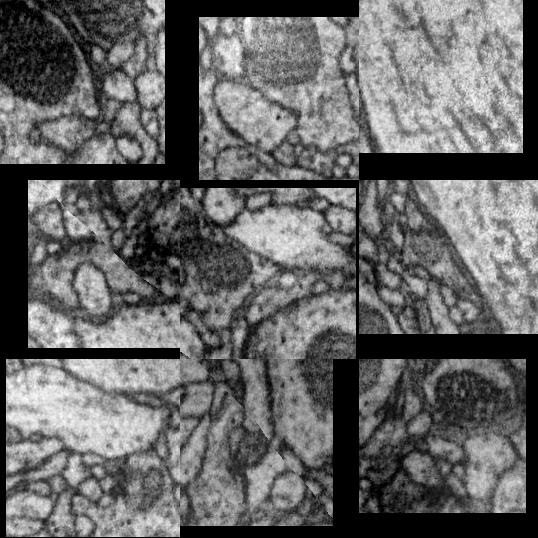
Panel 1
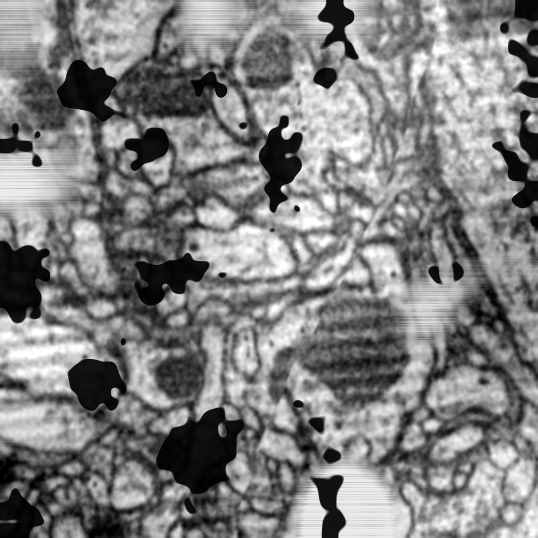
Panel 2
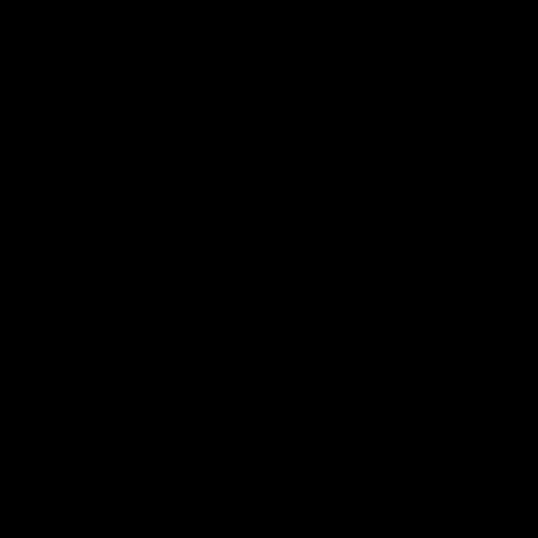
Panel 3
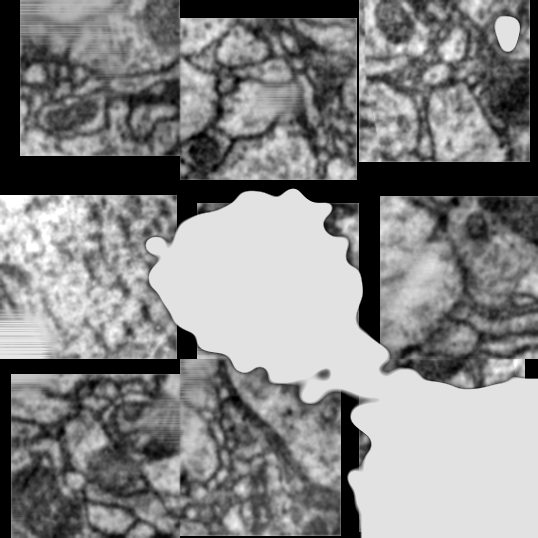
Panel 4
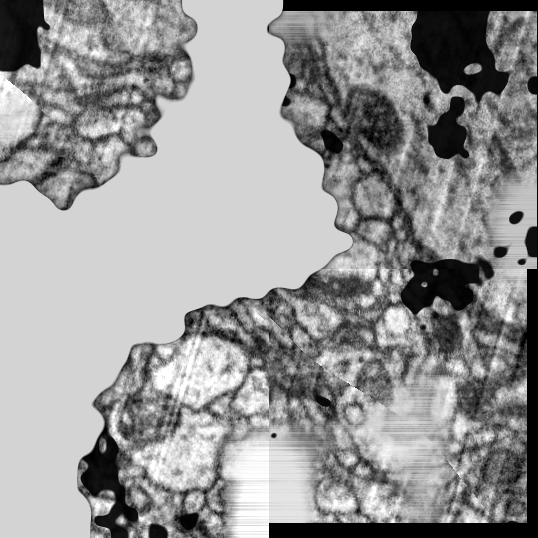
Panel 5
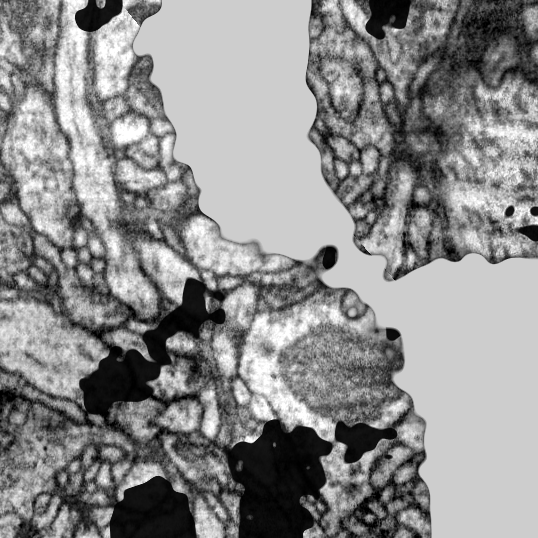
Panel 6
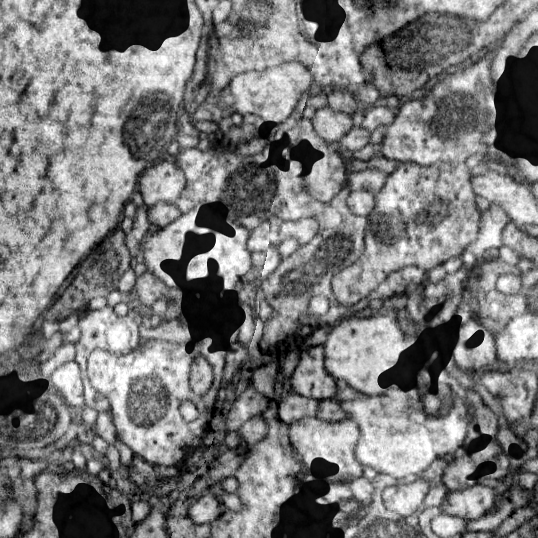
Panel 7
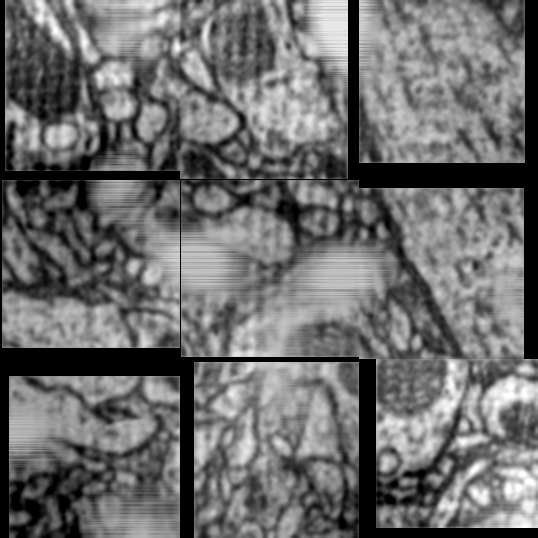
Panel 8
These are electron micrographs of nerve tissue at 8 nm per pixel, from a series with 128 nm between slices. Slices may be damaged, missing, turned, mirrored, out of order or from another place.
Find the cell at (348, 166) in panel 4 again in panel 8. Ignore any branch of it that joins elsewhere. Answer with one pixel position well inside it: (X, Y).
(326, 478)

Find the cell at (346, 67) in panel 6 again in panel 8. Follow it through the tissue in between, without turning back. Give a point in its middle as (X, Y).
(250, 40)

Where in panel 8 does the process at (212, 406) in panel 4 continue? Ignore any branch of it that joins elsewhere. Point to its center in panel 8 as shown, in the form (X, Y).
(320, 223)

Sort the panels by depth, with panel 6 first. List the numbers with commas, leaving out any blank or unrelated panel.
6, 2, 8, 1, 7, 5, 4

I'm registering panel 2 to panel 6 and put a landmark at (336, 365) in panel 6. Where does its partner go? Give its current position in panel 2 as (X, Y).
(332, 328)

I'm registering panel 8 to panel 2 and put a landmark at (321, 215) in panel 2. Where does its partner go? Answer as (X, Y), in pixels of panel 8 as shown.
(307, 193)

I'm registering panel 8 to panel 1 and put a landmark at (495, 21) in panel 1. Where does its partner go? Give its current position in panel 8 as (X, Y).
(488, 47)

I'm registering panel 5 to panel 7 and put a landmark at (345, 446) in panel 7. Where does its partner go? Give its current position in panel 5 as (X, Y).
(213, 463)

